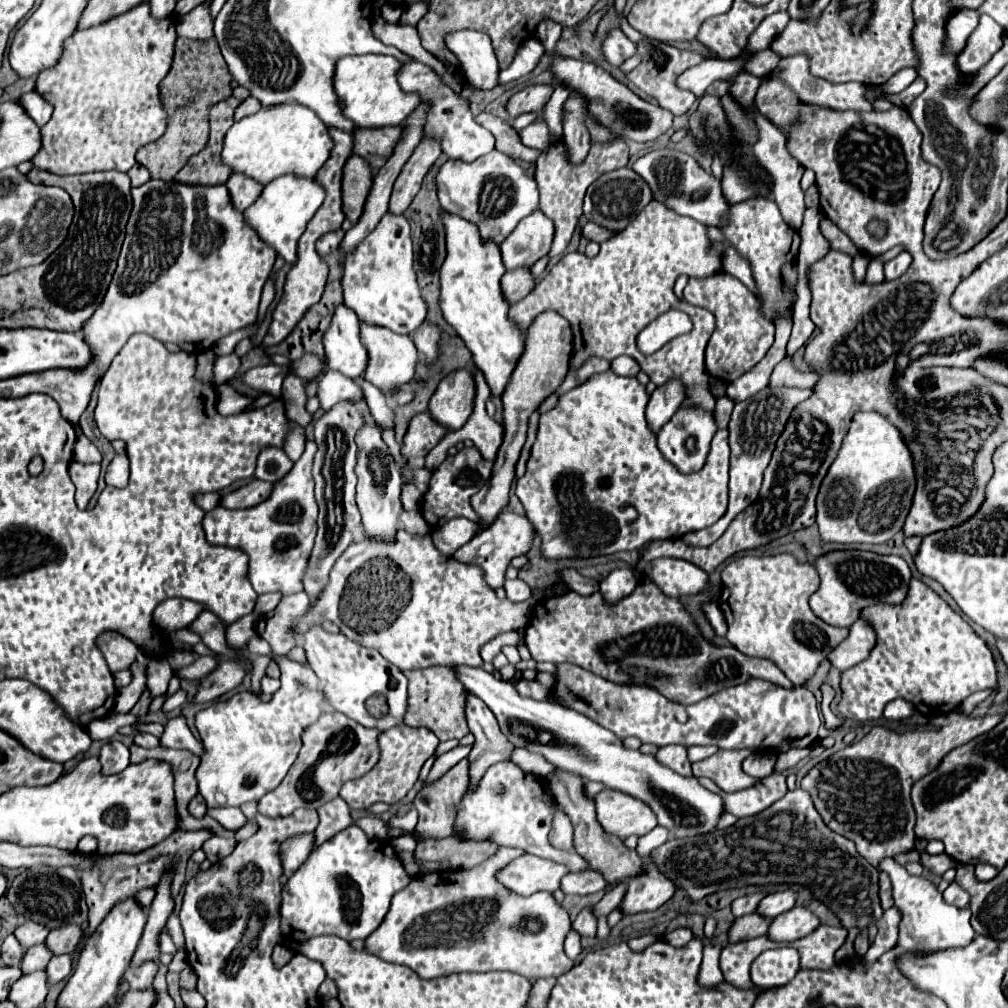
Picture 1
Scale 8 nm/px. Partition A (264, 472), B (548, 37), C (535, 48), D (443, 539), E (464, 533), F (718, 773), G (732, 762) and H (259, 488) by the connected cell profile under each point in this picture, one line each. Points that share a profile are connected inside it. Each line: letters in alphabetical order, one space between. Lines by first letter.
A
B
C
D E
F G
H

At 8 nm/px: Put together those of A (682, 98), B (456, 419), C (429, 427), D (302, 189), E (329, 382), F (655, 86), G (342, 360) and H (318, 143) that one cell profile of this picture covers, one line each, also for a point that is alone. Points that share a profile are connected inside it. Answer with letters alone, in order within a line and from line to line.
A F
B
C
D
E
G
H

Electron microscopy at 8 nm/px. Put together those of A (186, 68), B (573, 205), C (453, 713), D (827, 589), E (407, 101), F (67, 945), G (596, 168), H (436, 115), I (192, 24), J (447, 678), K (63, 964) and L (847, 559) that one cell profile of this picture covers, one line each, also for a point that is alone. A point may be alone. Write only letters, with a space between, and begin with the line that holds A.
A
B G
C J
D L
E
F
H
I
K

